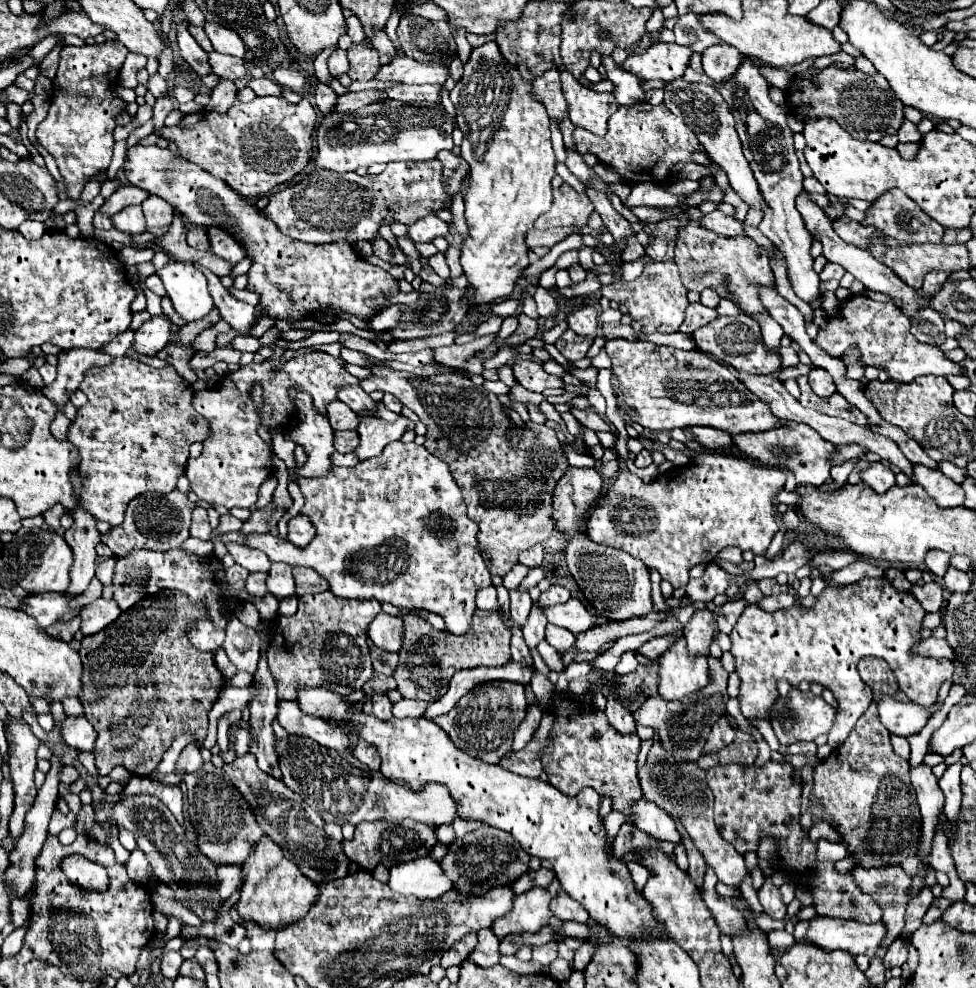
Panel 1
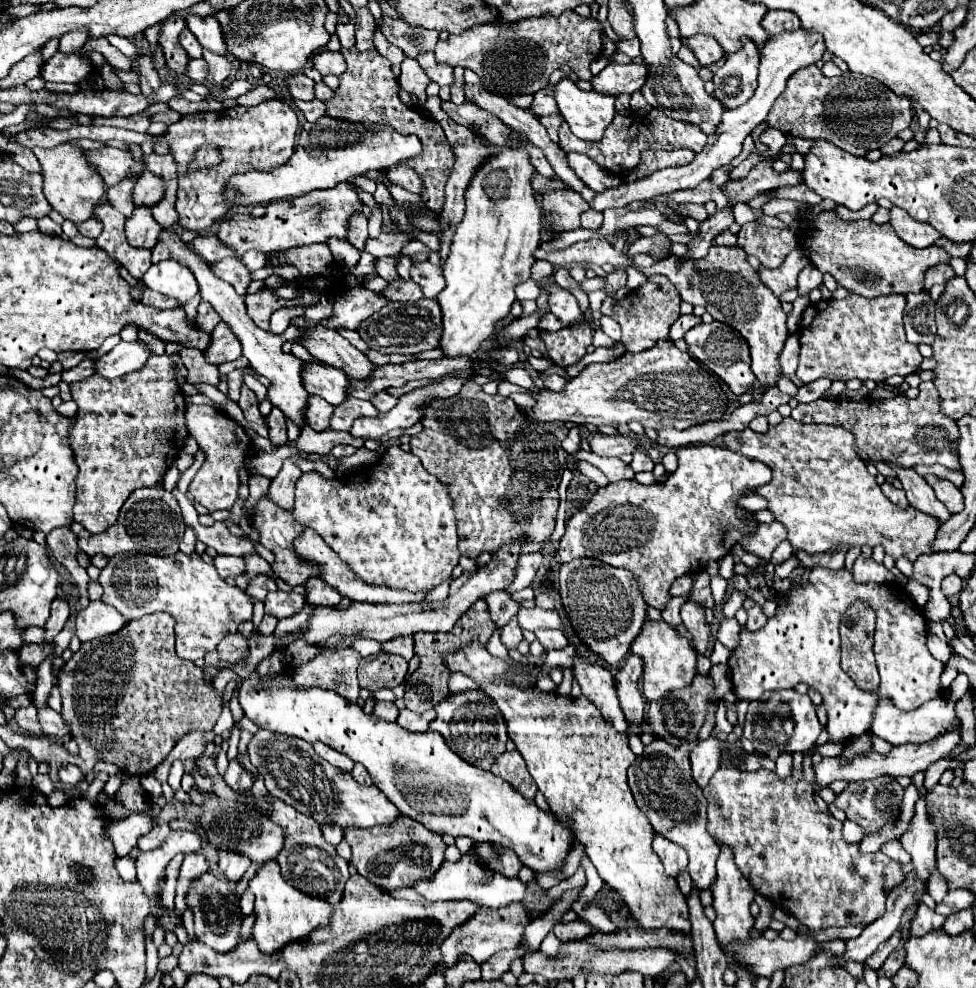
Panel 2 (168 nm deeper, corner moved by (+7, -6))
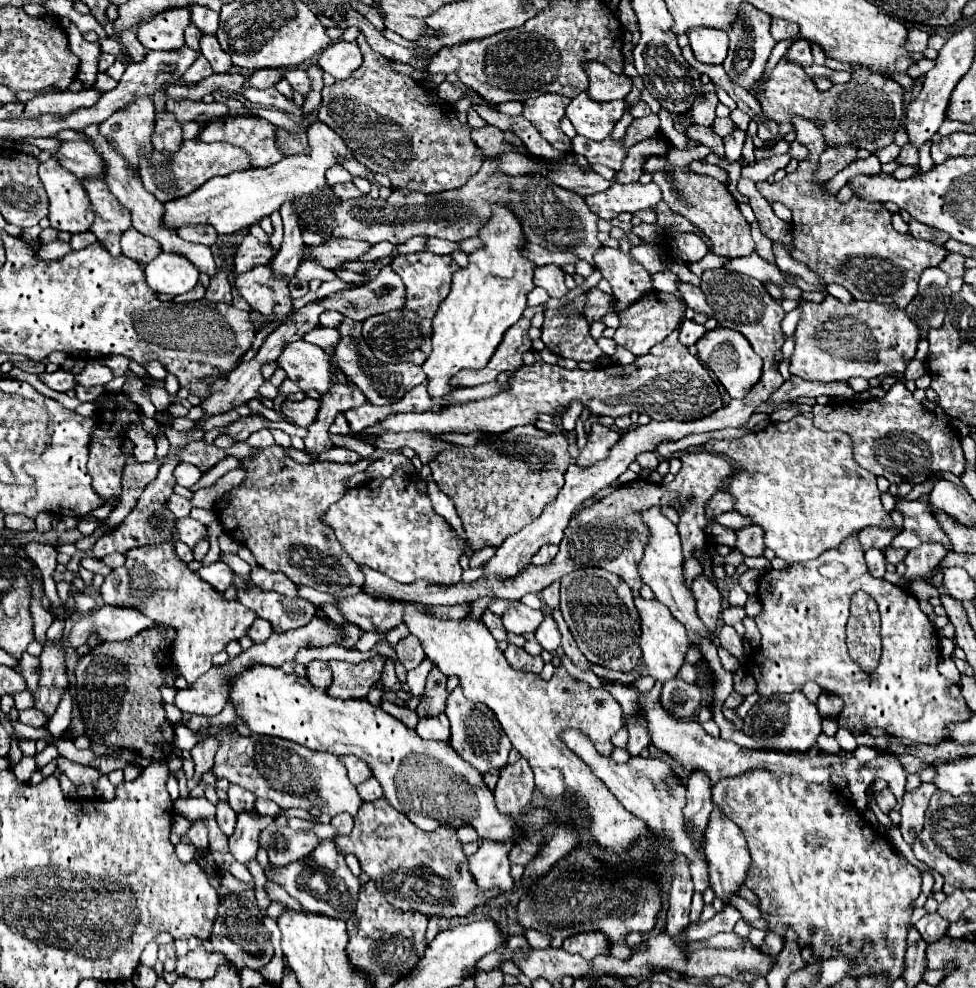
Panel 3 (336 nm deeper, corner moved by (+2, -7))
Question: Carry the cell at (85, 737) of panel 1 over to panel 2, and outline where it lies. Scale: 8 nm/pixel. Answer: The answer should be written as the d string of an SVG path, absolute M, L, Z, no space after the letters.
M39 708L37 710L37 718L39 718L39 724L41 724L41 730L45 736L49 738L55 738L55 740L61 740L65 736L69 736L69 728L67 724L63 722L61 714L51 710L51 708Z

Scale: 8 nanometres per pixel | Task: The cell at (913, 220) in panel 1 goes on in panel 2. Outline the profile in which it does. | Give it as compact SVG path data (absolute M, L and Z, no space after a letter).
M897 206L891 208L891 222L889 224L899 234L901 240L905 240L907 244L911 244L915 248L933 246L935 240L941 238L941 234L935 228L911 218L907 212L903 212L903 208L897 208Z

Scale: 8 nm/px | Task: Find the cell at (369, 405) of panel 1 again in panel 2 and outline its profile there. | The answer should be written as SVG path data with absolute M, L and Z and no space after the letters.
M303 360L303 386L307 386L309 394L317 394L333 406L339 406L347 394L347 374L343 370L321 364L321 362L305 362Z

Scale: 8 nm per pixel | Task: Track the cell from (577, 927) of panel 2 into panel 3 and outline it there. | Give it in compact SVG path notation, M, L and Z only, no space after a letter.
M600 931L574 933L562 945L562 949L566 949L568 953L578 953L584 959L594 959L596 955L608 951L608 947L610 947L610 943L604 937L604 933L600 933Z

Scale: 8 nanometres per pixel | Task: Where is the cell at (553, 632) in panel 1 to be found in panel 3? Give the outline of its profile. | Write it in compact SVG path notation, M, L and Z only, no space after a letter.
M546 613L544 623L536 629L536 639L538 639L538 643L540 643L546 651L550 651L550 653L554 653L554 651L560 647L560 631L558 631L556 621L552 619L550 613Z

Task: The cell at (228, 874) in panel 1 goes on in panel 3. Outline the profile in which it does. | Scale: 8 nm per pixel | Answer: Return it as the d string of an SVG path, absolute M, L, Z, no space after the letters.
M250 813L238 815L234 833L228 837L228 847L230 847L230 853L234 855L236 861L248 865L252 859L256 859L260 827L266 827L270 821L272 821L272 817L254 819Z

